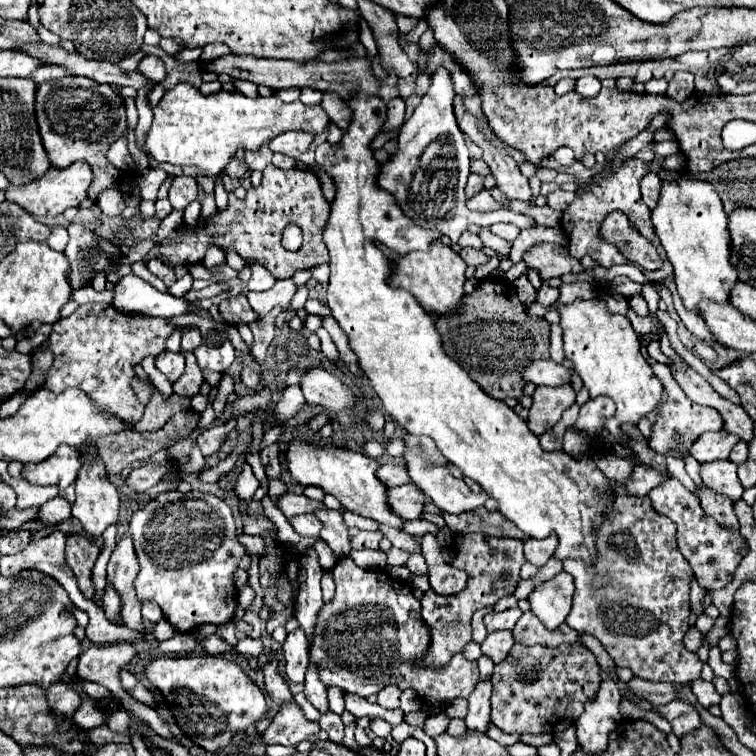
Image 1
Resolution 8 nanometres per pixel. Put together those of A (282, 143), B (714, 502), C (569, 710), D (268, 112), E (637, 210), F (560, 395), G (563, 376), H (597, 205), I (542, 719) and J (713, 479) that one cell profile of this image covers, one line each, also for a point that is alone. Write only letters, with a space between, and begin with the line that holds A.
A
B
C I
D
E H
F
G
J

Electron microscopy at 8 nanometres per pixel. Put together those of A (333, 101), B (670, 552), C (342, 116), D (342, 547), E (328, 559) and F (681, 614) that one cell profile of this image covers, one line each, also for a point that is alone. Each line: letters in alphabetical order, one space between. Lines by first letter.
A C
B F
D
E

